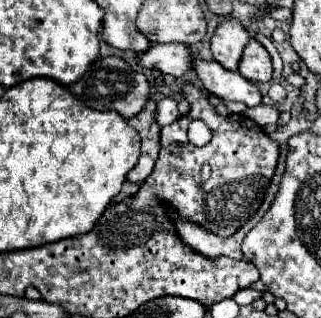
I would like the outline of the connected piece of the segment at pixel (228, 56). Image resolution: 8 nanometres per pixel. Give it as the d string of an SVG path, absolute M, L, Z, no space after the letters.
M226 18L224 22L218 24L212 36L212 54L214 60L220 62L226 70L236 70L238 60L242 56L244 46L248 44L250 34L244 30L240 20L236 18Z

